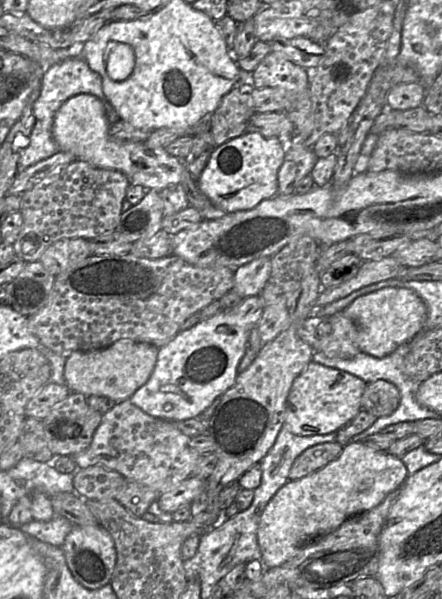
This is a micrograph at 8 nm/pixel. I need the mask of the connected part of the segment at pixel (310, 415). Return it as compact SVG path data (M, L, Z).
M310 361L295 378L288 393L285 424L299 436L336 433L362 409L361 398L366 385L357 376Z

